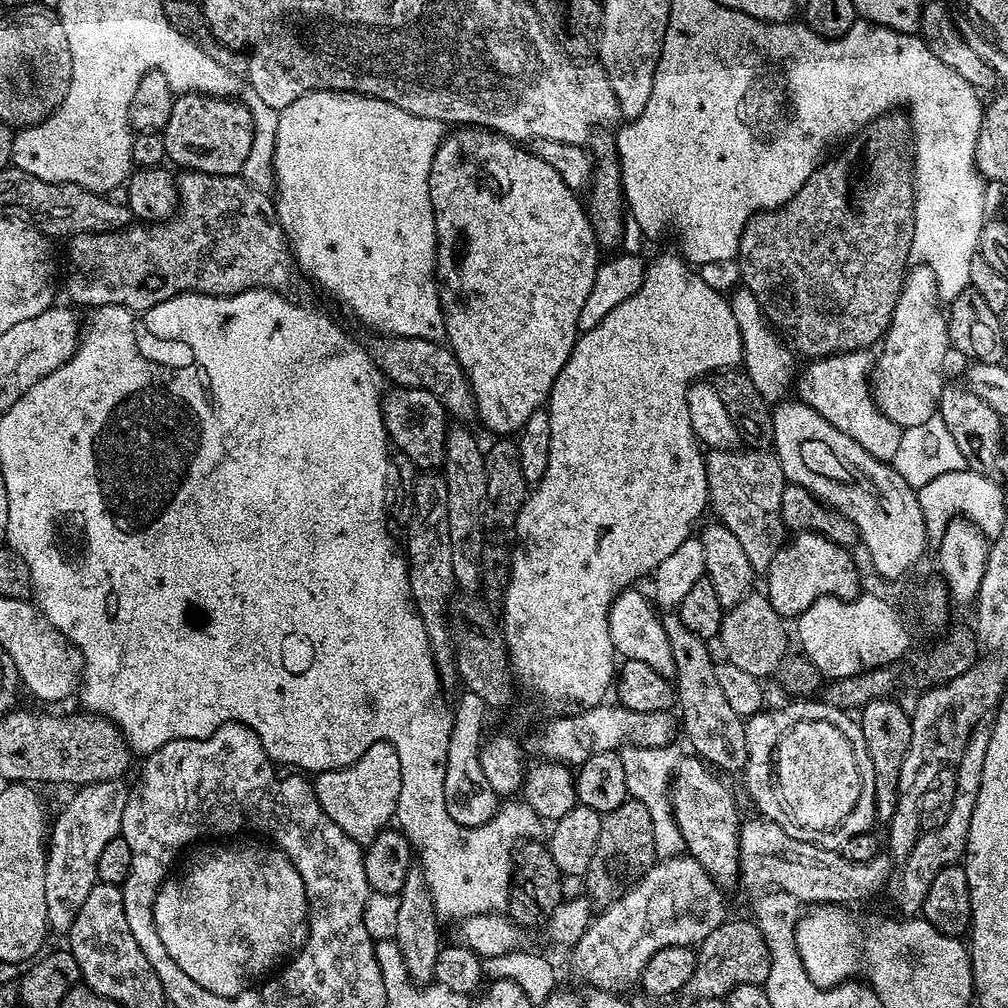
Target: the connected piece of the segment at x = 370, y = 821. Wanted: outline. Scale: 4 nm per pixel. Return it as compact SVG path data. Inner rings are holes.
M390 741L372 743L349 767L323 769L317 776L313 788L323 812L356 843L372 841L395 817L404 774L398 750Z

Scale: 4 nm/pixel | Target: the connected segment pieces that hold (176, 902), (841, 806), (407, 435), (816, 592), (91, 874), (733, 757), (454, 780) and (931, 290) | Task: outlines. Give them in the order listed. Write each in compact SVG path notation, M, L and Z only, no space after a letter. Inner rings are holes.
M208 842L205 843L208 844L205 848L197 847L195 849L197 852L184 865L182 865L183 863L179 865L179 868L181 867L180 873L178 873L178 868L175 874L169 875L168 879L164 881L163 886L158 890L154 910L152 911L156 923L156 938L159 947L164 947L163 955L175 962L182 970L182 974L186 974L186 978L190 978L198 986L210 990L210 994L218 994L219 996L237 996L247 988L253 987L257 981L267 977L277 966L283 965L285 961L295 956L303 946L304 940L308 937L306 890L302 886L302 878L298 874L298 870L290 862L290 858L286 853L272 846L259 848L256 844L232 843L236 842Z
M799 718L780 737L774 750L776 750L774 777L781 786L787 819L798 826L812 824L812 828L828 828L828 824L839 826L858 801L860 788L858 763L855 761L854 750L846 736L830 722Z
M392 386L383 393L380 409L384 415L384 429L388 431L389 441L394 445L395 451L397 448L398 451L405 452L420 470L436 470L443 465L444 443L450 420L438 397L430 394L430 390Z
M800 532L792 539L780 548L764 576L764 590L776 613L785 618L799 617L822 596L834 596L840 600L856 599L861 591L860 576L847 547L834 543L818 532Z
M123 779L107 780L106 782L81 785L72 799L70 799L62 812L57 816L55 822L52 822L50 828L50 839L48 842L48 862L45 870L45 876L52 874L68 874L72 880L78 878L97 879L97 864L99 855L102 854L107 843L120 833L122 816L125 813L126 802L130 795L129 785L124 784ZM52 868L72 868L72 872L52 872Z
M674 612L665 613L661 620L670 640L675 662L674 687L677 692L678 709L682 712L680 724L688 738L687 743L695 749L695 755L719 771L743 773L749 760L745 723L727 704L723 689L715 677L717 663L708 650L707 641L691 634Z
M462 692L460 702L453 711L450 742L447 746L446 781L443 783L443 798L450 818L467 828L477 828L492 820L500 807L500 797L486 779L481 766L481 748L484 744L482 728L488 707L476 693Z
M915 263L905 273L891 326L881 341L872 386L881 413L903 429L918 426L939 411L946 383L946 356L951 347L947 317L939 306L934 272L925 264Z

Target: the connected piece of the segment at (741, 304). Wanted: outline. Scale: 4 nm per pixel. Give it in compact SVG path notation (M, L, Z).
M740 290L736 298L731 299L732 311L736 313L738 330L744 339L744 354L742 357L743 371L748 373L748 377L758 386L762 398L768 401L769 405L775 406L785 399L794 384L794 374L792 376L792 356L794 352L787 343L784 344L781 333L774 330L761 308L759 299L754 292Z

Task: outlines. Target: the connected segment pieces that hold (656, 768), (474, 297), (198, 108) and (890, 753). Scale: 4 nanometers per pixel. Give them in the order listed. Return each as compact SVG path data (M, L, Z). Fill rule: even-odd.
M669 742L657 748L646 746L624 746L619 749L622 767L626 770L626 786L628 795L636 804L644 804L650 810L650 822L654 826L654 846L660 860L669 860L672 856L679 856L685 851L682 830L672 809L672 778L679 762L686 756L683 743Z
M460 126L449 131L438 146L430 166L430 202L436 227L436 282L440 289L440 309L444 312L447 347L451 348L462 370L468 375L468 385L476 399L478 420L490 431L496 432L492 434L519 433L530 414L541 411L547 405L556 375L570 358L572 347L578 339L578 314L590 295L590 286L594 286L594 274L602 260L602 252L596 243L585 205L581 197L571 192L562 178L558 178L558 170L554 170L554 166L546 166L542 158L509 137L475 126Z
M189 92L176 96L174 110L170 110L170 122L166 122L162 135L166 157L177 164L177 169L239 176L244 170L246 154L250 154L252 115L239 99Z
M881 698L870 702L859 709L858 721L865 735L866 746L869 747L870 759L874 762L874 784L876 786L875 819L887 822L892 819L896 809L896 797L899 793L898 778L900 767L908 753L910 734L912 733L912 717L909 709L895 704L892 698Z

